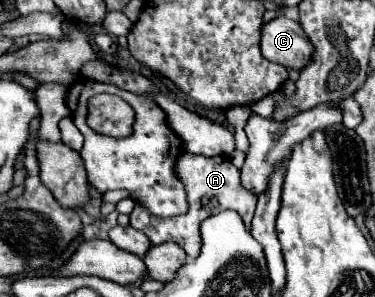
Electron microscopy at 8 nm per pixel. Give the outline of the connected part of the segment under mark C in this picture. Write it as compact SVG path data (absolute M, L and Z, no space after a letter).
M278 16L262 26L260 46L266 60L294 70L304 68L314 54L314 48L300 24L286 16Z

